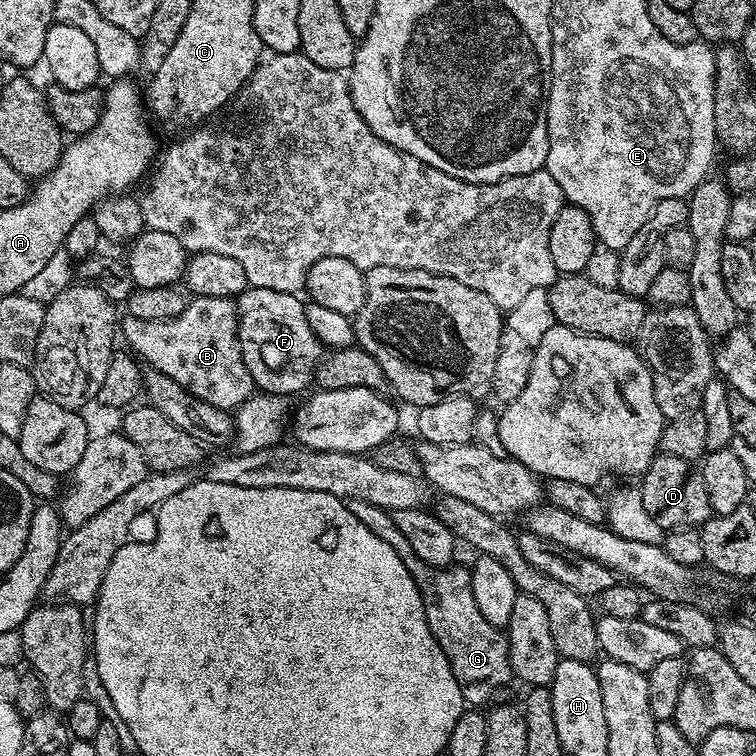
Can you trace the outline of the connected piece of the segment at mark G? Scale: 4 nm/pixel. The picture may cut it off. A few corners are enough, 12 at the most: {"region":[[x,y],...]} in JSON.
{"region":[[347,501],[390,542],[424,599],[426,622],[465,705],[513,675],[507,635],[474,602],[471,571],[414,554],[392,513]]}

